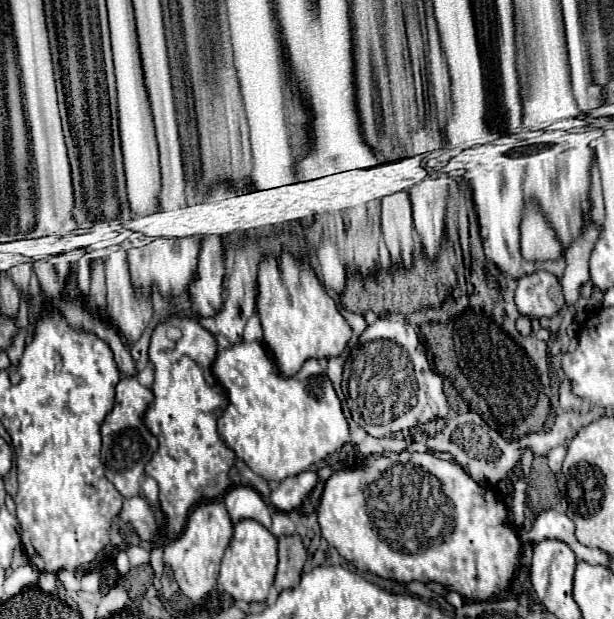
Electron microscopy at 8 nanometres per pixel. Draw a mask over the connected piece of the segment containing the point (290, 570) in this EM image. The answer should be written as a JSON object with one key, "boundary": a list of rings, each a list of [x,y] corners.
{"boundary":[[[299,534],[281,536],[279,538],[279,566],[277,566],[277,576],[275,576],[277,592],[291,590],[299,584],[303,564],[305,564],[305,548]]]}

